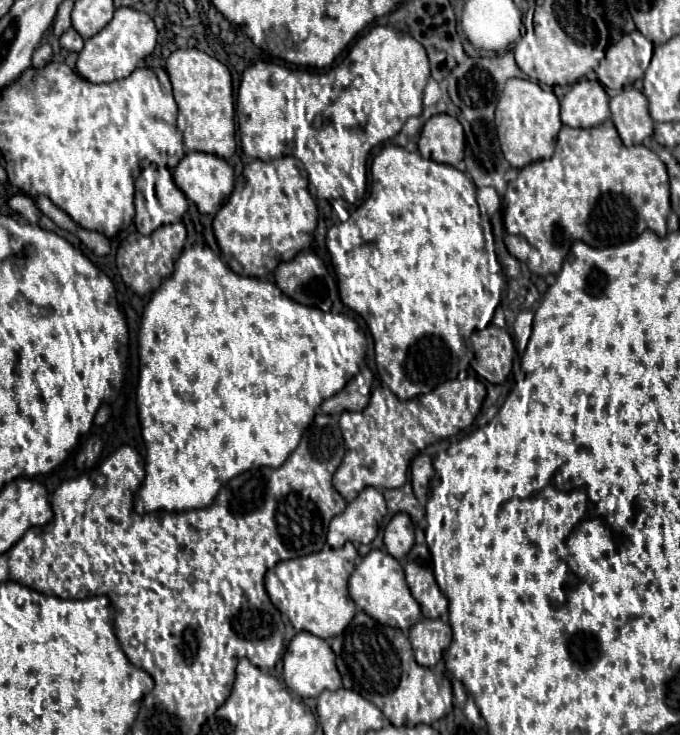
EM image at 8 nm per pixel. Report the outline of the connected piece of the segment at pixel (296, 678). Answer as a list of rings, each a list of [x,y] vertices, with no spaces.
[[[300,631],[296,633],[296,637],[288,643],[286,647],[286,653],[282,658],[283,672],[282,679],[285,685],[288,685],[288,689],[302,697],[302,699],[310,699],[310,697],[318,697],[322,691],[336,691],[342,687],[342,677],[338,673],[338,669],[335,663],[336,655],[332,653],[330,645],[316,637],[316,635],[310,635],[306,631]]]

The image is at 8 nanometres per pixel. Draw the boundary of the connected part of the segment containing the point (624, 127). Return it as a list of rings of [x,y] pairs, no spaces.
[[[638,89],[622,91],[610,99],[612,121],[626,147],[640,145],[654,131],[654,121],[648,113],[648,99]]]

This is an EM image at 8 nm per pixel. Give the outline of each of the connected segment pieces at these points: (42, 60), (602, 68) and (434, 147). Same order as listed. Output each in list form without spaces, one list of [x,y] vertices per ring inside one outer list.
[[[42,44],[33,53],[32,66],[36,68],[42,68],[51,61],[52,56],[52,47],[49,44]]]
[[[637,30],[608,46],[597,69],[597,78],[606,93],[615,95],[625,85],[641,79],[650,64],[653,49],[653,43]]]
[[[446,113],[430,117],[422,127],[418,151],[424,159],[458,165],[464,159],[464,129],[460,121]]]

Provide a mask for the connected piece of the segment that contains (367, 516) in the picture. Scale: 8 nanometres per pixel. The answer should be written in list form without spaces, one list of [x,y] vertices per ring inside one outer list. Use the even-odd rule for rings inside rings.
[[[366,487],[342,515],[336,515],[328,529],[328,545],[340,549],[346,541],[372,543],[386,515],[386,501],[374,487]]]

